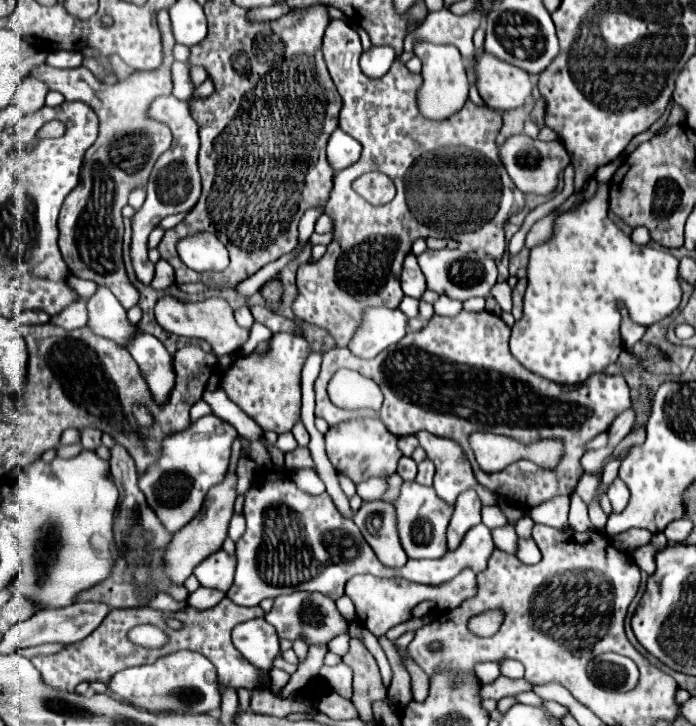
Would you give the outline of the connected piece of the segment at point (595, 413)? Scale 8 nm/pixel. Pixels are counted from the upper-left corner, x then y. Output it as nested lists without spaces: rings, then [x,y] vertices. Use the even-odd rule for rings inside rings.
[[[462,310],[452,318],[434,314],[422,330],[408,332],[398,344],[388,346],[372,360],[362,360],[348,348],[332,348],[324,354],[320,376],[314,382],[316,416],[324,418],[330,426],[338,424],[340,420],[356,418],[356,414],[380,416],[384,424],[388,424],[388,430],[396,432],[398,436],[426,430],[436,436],[452,438],[464,448],[478,482],[490,488],[496,496],[514,500],[522,508],[538,506],[554,496],[570,496],[582,476],[580,458],[586,444],[600,432],[608,430],[612,420],[620,416],[628,404],[632,404],[630,388],[622,376],[606,372],[592,374],[584,384],[574,386],[546,380],[526,370],[510,356],[508,338],[510,326],[502,318],[486,310]],[[340,368],[358,370],[380,386],[384,402],[378,412],[342,410],[330,402],[326,384]],[[478,430],[506,434],[526,444],[540,438],[562,438],[566,444],[566,454],[554,470],[544,470],[530,460],[516,460],[504,470],[488,474],[478,466],[468,442],[470,434]]]

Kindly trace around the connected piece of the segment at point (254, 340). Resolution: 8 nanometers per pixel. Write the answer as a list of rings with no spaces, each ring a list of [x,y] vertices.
[[[254,322],[254,326],[250,328],[250,338],[248,338],[248,342],[244,344],[244,348],[242,348],[242,354],[244,354],[244,356],[252,354],[254,348],[258,346],[258,342],[268,340],[270,336],[272,336],[272,332],[270,332],[266,326],[262,326],[260,322]]]

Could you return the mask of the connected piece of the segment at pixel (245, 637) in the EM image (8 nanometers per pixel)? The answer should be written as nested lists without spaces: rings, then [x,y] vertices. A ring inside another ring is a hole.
[[[264,618],[238,624],[232,630],[232,642],[254,668],[260,668],[266,674],[272,670],[272,662],[280,654],[278,634]]]

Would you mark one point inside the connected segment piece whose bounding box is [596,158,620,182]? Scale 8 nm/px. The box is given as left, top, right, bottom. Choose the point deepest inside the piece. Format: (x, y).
(604, 174)

